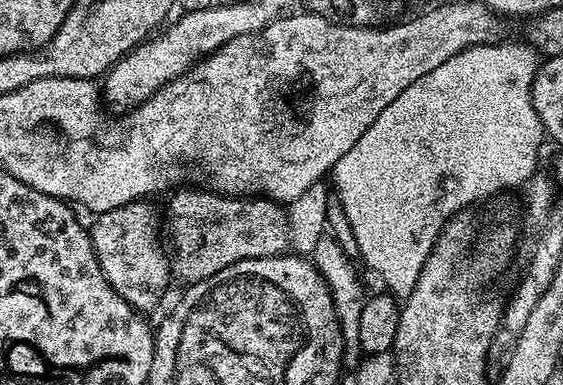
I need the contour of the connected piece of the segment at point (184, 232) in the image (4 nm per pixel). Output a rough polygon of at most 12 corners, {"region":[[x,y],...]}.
{"region":[[169,195],[170,269],[199,282],[287,253],[287,211],[261,196]]}

